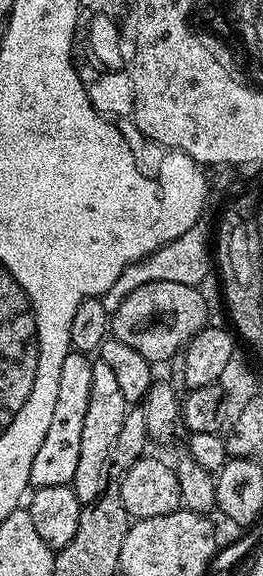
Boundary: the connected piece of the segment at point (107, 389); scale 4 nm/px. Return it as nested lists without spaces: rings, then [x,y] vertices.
[[[97,358],[93,360],[91,370],[91,399],[87,402],[87,415],[83,417],[83,438],[79,445],[79,463],[75,465],[72,488],[82,506],[99,498],[108,486],[108,455],[119,430],[123,427],[123,420],[127,405],[119,390],[115,374]]]

